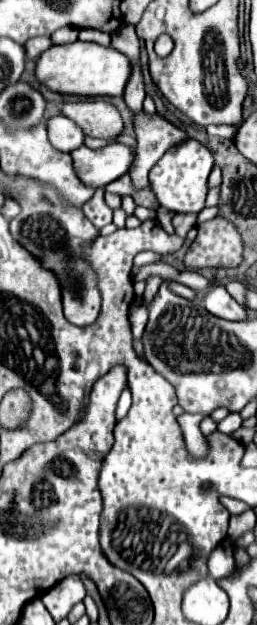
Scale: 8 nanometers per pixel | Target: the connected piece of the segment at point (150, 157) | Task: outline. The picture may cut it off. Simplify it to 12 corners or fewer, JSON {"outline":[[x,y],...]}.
{"outline":[[158,112],[134,114],[138,150],[130,178],[146,188],[150,168],[188,134]]}

